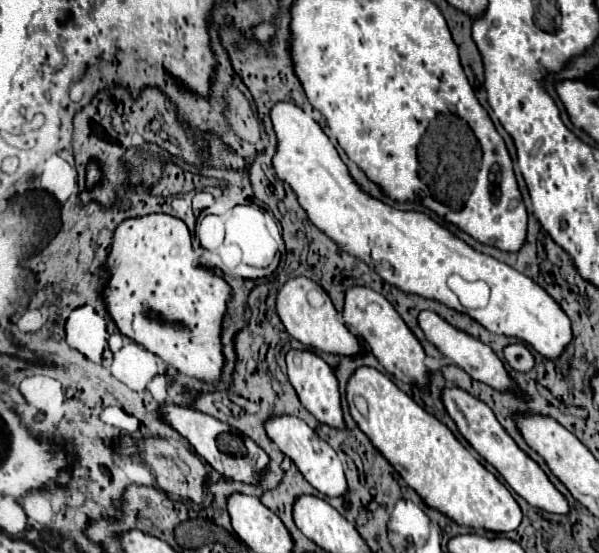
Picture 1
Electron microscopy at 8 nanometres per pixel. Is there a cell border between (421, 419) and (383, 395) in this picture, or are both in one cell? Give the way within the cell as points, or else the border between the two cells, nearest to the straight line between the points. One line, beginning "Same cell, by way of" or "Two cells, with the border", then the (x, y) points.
Same cell, by way of (404, 411)

